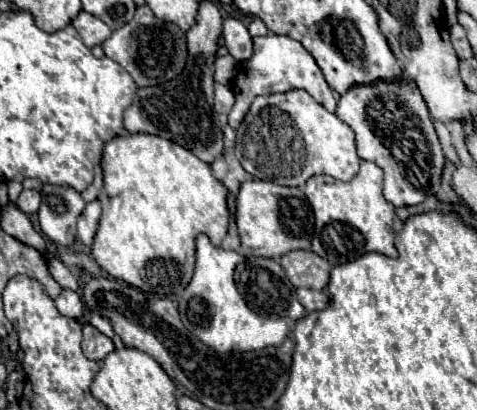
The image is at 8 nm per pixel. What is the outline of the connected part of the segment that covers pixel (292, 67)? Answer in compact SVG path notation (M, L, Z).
M269 33L265 37L253 37L253 57L249 57L249 61L241 61L237 67L237 77L233 83L235 105L229 113L229 125L233 129L239 127L245 113L249 111L249 105L253 103L253 99L257 95L285 93L291 89L305 89L327 111L335 111L335 107L337 107L337 97L335 97L333 89L327 85L315 59L307 53L307 49L299 41L285 37L285 35L275 35L275 33Z

